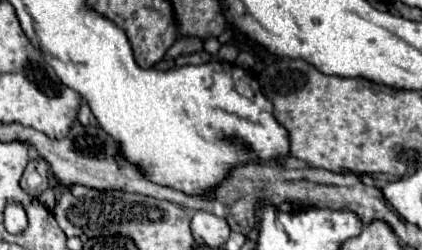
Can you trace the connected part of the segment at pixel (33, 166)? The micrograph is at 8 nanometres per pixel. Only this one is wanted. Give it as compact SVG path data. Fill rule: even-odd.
M33 156L23 172L23 178L21 178L21 188L31 194L31 196L41 196L45 190L47 190L47 172L49 172L49 166L47 162L43 162L43 158L39 156Z

